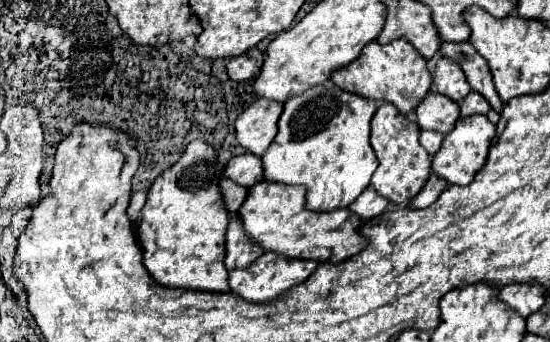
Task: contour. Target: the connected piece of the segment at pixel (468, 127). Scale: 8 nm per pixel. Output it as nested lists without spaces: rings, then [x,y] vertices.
[[[471,115],[457,119],[451,133],[445,135],[441,149],[433,157],[433,173],[443,177],[451,185],[467,185],[473,181],[473,175],[483,167],[491,139],[495,137],[495,125],[485,115]]]

